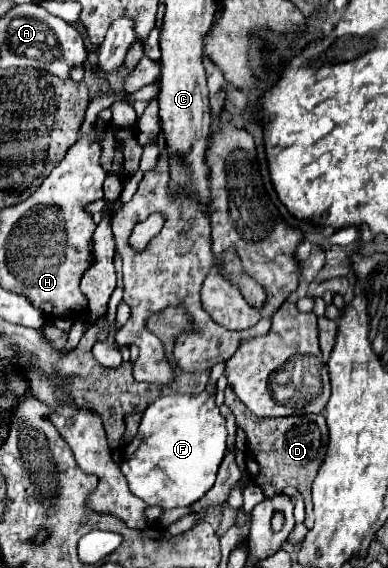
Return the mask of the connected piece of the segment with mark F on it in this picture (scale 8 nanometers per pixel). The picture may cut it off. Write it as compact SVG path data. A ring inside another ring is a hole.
M217 391L199 395L169 393L143 411L139 433L125 447L121 461L121 471L133 495L147 505L173 509L193 505L215 485L215 475L227 449L225 417L215 403L215 395Z

